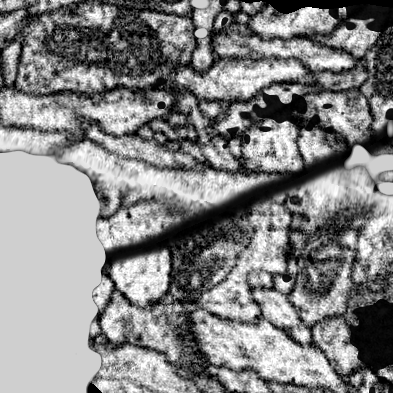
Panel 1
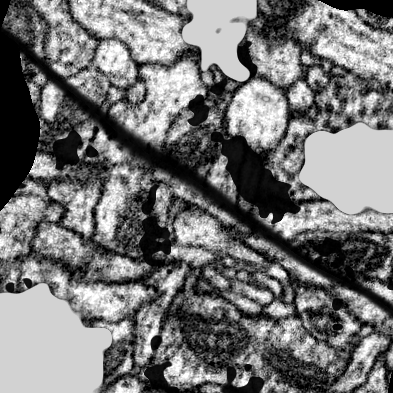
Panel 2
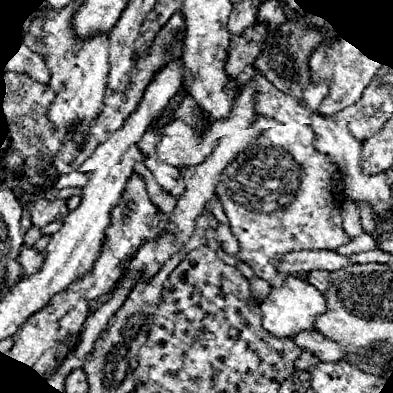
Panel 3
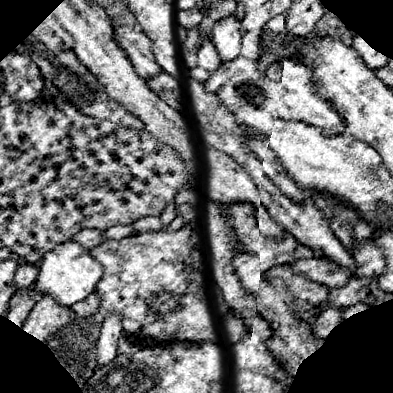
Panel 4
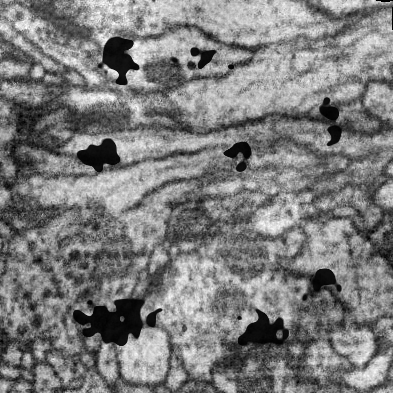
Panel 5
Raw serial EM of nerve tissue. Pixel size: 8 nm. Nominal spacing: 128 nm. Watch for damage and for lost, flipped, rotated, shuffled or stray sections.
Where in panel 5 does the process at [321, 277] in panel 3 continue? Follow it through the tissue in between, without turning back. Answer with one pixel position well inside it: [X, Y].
[177, 376]

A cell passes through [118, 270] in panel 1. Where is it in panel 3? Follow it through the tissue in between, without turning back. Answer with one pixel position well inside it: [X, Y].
[295, 307]

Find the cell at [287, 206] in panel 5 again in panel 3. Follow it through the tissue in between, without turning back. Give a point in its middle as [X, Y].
[207, 10]

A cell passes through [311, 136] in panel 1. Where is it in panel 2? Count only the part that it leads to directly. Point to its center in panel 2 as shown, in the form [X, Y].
[79, 197]

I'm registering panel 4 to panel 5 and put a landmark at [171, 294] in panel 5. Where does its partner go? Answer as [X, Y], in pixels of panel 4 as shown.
[127, 257]

